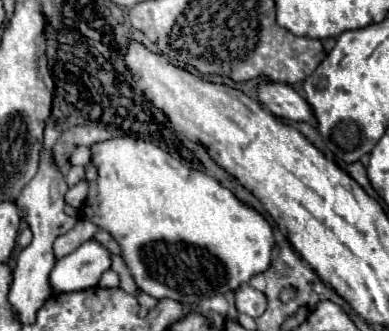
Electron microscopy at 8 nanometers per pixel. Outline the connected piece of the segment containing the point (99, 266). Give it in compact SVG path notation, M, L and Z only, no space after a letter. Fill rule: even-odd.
M86 241L74 253L56 261L50 273L50 285L56 293L90 289L98 285L106 269L110 269L108 249L96 241Z

